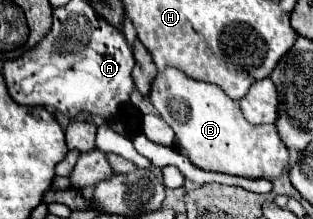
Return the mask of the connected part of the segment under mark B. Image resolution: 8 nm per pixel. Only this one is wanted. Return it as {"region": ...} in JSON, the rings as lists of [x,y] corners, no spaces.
{"region":[[[167,67],[163,71],[157,71],[151,91],[149,91],[149,101],[153,107],[159,111],[161,119],[175,131],[175,145],[183,155],[189,157],[189,161],[205,171],[217,171],[217,173],[229,173],[229,175],[241,175],[247,179],[257,179],[257,177],[279,177],[283,171],[289,169],[289,151],[279,139],[277,127],[275,125],[251,125],[241,109],[239,103],[227,97],[219,87],[197,81],[193,77],[187,77],[183,71],[175,67]]]}

